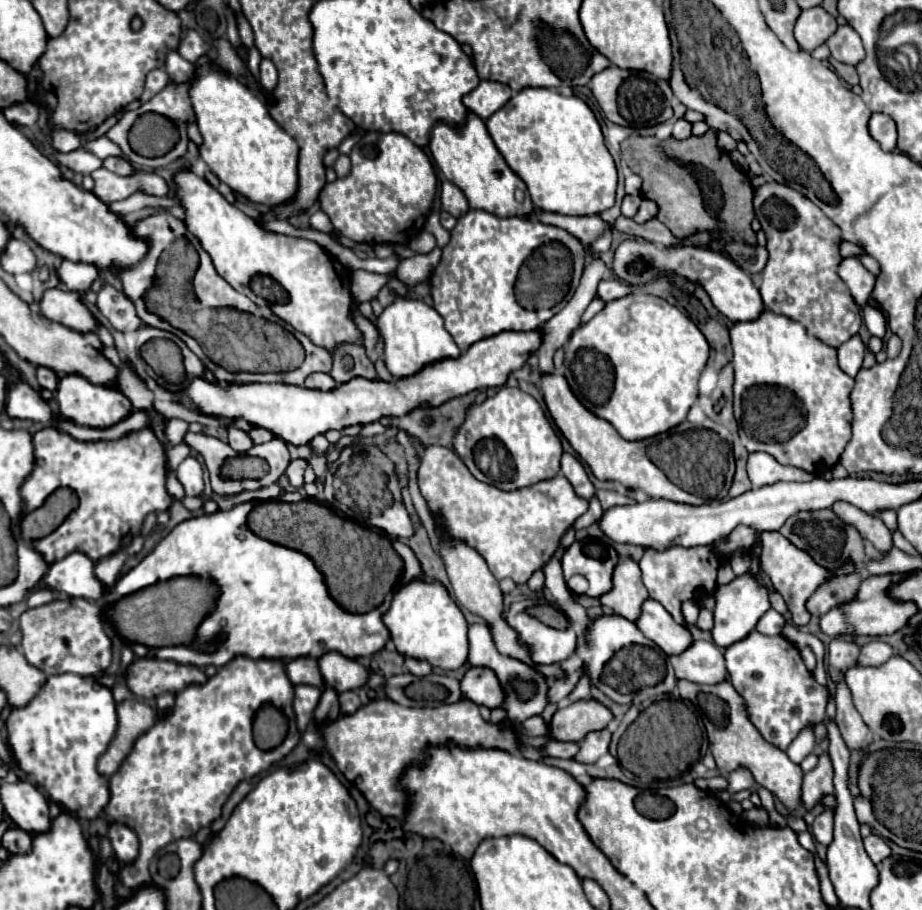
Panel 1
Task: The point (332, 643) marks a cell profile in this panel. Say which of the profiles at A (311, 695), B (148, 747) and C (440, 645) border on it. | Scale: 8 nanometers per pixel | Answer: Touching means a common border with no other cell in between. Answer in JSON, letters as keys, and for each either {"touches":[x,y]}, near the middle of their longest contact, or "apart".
{"A":"apart","B":{"touches":[253,658]},"C":{"touches":[382,616]}}

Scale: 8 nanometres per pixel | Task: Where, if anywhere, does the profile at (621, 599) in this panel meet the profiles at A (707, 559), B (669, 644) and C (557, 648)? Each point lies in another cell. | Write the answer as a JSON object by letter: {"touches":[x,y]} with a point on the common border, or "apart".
{"A":{"touches":[642,580]},"B":{"touches":[641,609]},"C":"apart"}

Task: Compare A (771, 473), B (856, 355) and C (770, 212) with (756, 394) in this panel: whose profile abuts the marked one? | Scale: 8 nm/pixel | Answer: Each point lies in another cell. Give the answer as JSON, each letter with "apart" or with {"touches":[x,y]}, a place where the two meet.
{"A":{"touches":[783,463]},"B":{"touches":[840,366]},"C":{"touches":[803,326]}}

